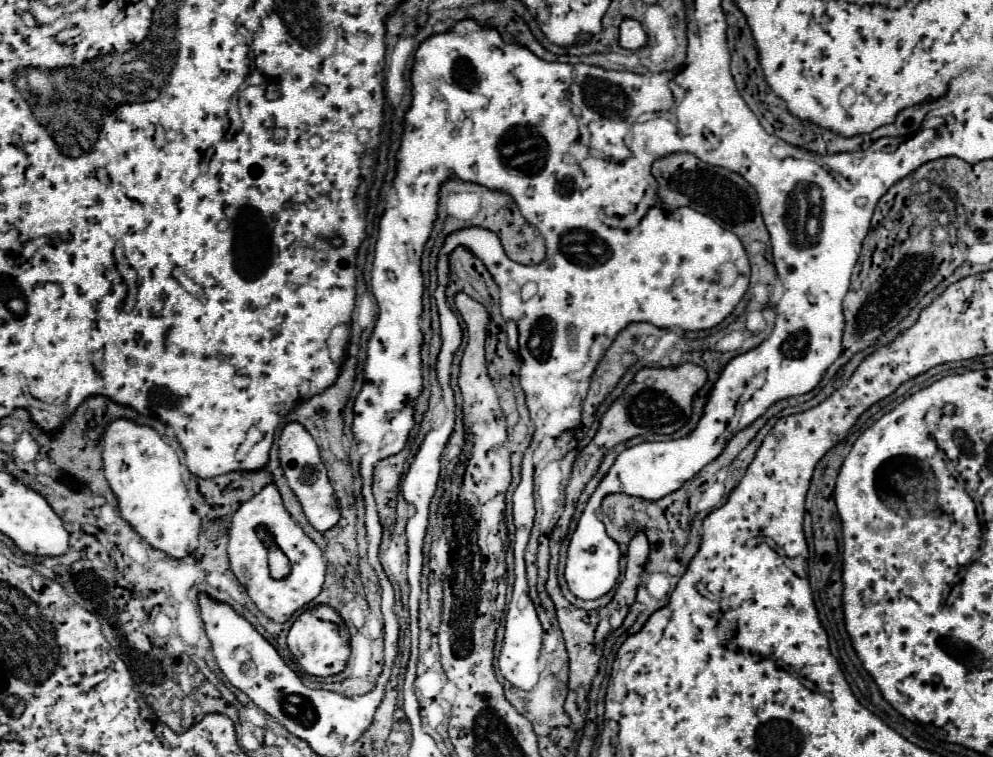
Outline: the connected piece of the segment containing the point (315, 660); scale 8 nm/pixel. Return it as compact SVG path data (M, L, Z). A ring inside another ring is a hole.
M304 610L294 620L294 624L288 632L288 648L294 654L294 658L298 660L298 664L308 674L326 678L326 676L340 674L346 668L348 656L350 656L350 634L348 634L348 628L344 624L320 620L310 610Z

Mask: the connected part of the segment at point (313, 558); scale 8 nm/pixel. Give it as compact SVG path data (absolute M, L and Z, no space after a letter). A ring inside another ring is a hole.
M266 486L264 494L262 492L256 494L254 498L244 502L236 510L236 514L232 518L232 526L230 526L228 556L230 556L230 568L232 568L234 576L238 578L238 582L246 588L248 596L258 606L258 610L274 622L286 622L298 608L302 608L304 604L314 600L320 594L322 584L324 584L326 564L324 564L322 550L290 518L286 508L282 506L282 498L280 498L280 492L276 490L276 486ZM260 526L264 526L272 534L276 546L288 556L290 574L286 578L274 580L270 576L270 570L266 564L266 546L258 538L258 532L256 532Z

